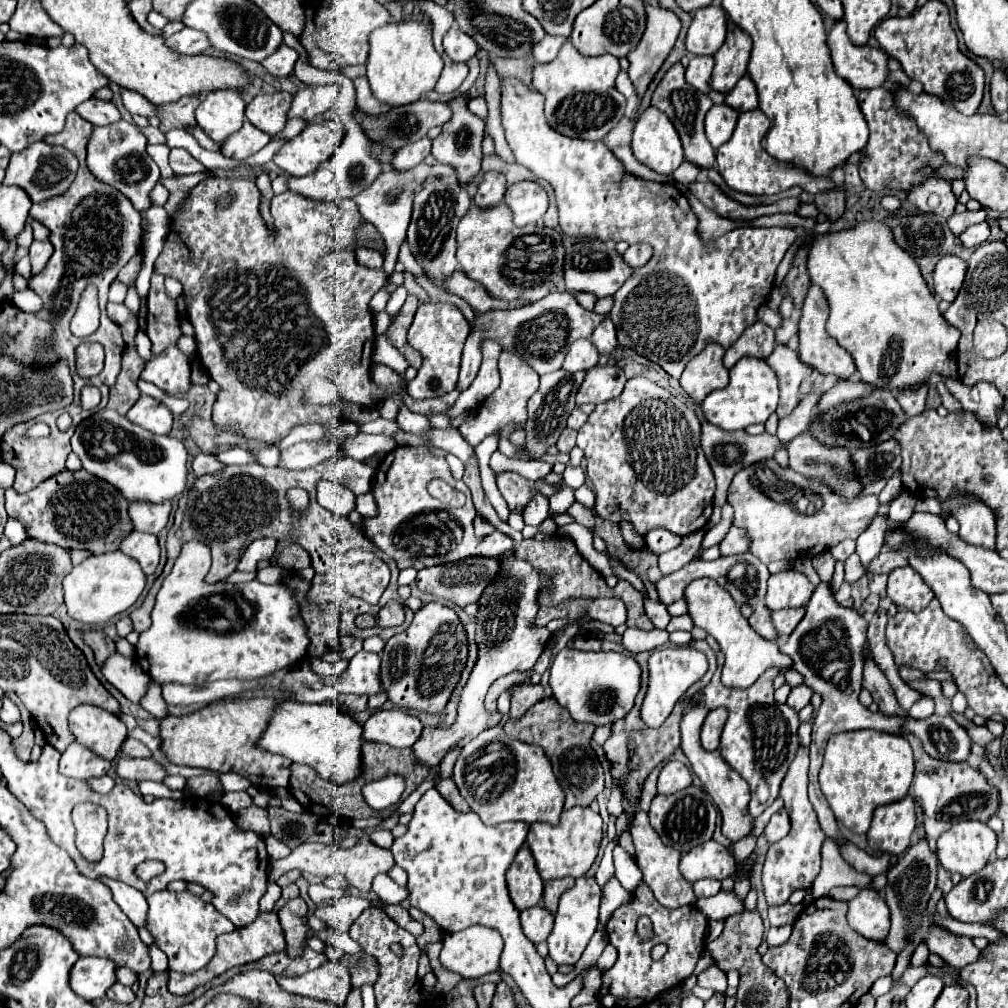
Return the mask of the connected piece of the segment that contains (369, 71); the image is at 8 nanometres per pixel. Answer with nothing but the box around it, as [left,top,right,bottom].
[366,13,442,105]

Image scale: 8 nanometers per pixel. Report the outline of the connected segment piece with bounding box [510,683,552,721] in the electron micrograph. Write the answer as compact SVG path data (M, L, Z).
M514 685L510 689L510 719L520 719L534 703L546 699L546 697L552 697L552 691L550 687L542 687L542 685Z

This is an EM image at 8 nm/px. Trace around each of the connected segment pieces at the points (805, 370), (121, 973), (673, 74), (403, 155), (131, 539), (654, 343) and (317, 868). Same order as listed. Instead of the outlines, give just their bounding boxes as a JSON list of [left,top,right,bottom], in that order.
[[764,345,812,417],[116,967,138,985],[652,63,716,167],[390,137,432,171],[120,531,160,575],[502,79,796,379],[268,837,394,893]]

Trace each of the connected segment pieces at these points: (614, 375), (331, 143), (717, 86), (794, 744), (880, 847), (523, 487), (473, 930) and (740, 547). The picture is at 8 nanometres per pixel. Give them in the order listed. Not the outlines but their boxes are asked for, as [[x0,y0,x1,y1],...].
[[576,367,626,403],[274,119,344,177],[710,19,752,93],[702,666,800,817],[868,797,916,855],[496,471,556,509],[440,925,502,979],[720,527,748,555]]

